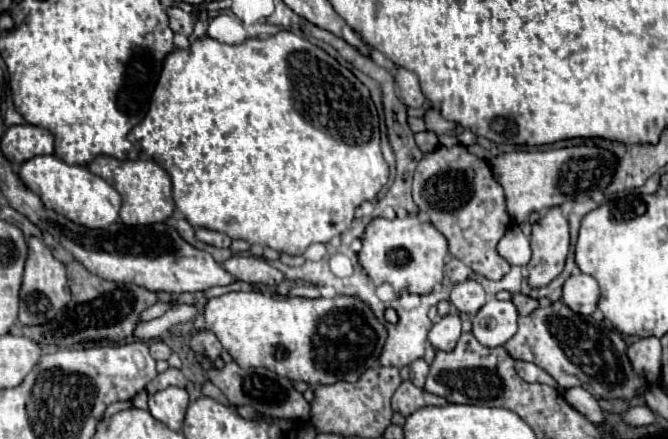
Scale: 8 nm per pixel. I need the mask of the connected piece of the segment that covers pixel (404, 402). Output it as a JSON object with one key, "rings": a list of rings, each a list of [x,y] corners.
{"rings":[[[402,381],[402,385],[396,389],[396,393],[392,397],[392,409],[402,413],[404,417],[412,415],[420,407],[440,405],[440,403],[442,403],[440,397],[428,393],[426,389],[418,389],[412,381]]]}

